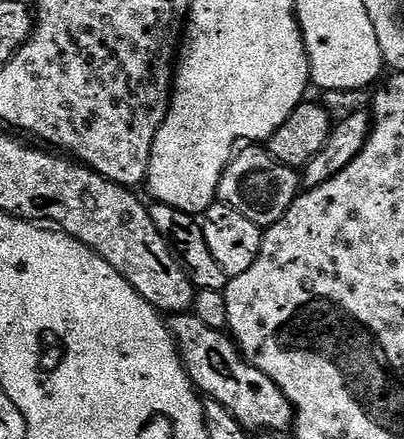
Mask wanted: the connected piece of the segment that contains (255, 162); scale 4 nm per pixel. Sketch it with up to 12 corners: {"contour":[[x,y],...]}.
{"contour":[[263,145],[233,153],[218,198],[267,228],[301,175]]}

